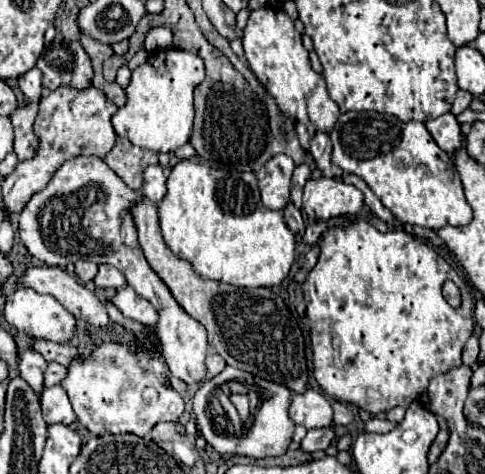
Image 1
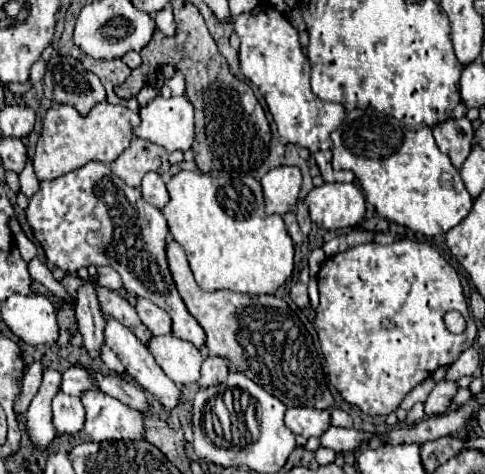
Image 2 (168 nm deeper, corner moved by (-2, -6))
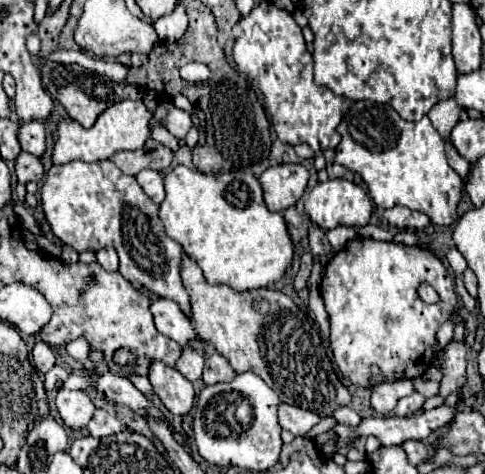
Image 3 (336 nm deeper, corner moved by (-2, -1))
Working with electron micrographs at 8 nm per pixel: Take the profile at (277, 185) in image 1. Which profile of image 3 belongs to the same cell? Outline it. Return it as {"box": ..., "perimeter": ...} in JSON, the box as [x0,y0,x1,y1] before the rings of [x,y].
{"box":[259,164,309,212],"perimeter":[[[279,164],[267,168],[259,182],[263,186],[263,198],[271,212],[283,212],[295,206],[307,188],[309,172],[301,164]]]}

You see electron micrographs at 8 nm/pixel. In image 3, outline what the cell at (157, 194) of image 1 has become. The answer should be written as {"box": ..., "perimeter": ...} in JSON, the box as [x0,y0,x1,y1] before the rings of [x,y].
{"box":[137,170,165,204],"perimeter":[[[141,170],[137,176],[139,186],[143,188],[143,192],[155,202],[161,204],[165,200],[165,190],[163,190],[163,174],[157,170]]]}

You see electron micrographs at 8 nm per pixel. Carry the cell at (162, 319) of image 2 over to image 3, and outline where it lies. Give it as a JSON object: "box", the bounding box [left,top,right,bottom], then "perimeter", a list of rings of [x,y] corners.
{"box":[151,298,199,348],"perimeter":[[[157,298],[157,300],[153,300],[151,314],[155,318],[157,330],[163,336],[175,340],[181,348],[189,348],[189,344],[193,340],[199,340],[191,318],[179,308],[177,302],[173,302],[169,298]]]}

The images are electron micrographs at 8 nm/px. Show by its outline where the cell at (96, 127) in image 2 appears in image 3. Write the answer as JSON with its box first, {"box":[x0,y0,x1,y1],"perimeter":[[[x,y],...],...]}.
{"box":[53,100,153,164],"perimeter":[[[123,100],[119,104],[109,106],[97,118],[93,128],[83,128],[79,122],[71,118],[61,120],[59,136],[53,148],[53,162],[55,164],[67,164],[73,160],[99,162],[111,158],[117,150],[139,150],[151,136],[151,118],[153,114],[147,110],[143,100]]]}

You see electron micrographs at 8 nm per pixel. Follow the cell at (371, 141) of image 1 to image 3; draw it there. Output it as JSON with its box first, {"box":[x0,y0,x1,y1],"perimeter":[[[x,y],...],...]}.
{"box":[335,100,463,226],"perimeter":[[[361,100],[353,102],[349,112],[337,126],[337,132],[341,134],[341,142],[337,146],[335,162],[363,178],[371,198],[379,208],[407,206],[411,210],[429,214],[433,224],[439,226],[451,226],[453,222],[457,222],[457,204],[461,202],[463,194],[463,178],[447,164],[443,138],[431,126],[431,120],[427,116],[423,116],[419,122],[405,122],[389,104]]]}

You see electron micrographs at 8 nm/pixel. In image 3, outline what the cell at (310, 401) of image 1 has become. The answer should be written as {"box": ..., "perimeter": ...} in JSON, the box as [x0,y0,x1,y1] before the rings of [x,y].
{"box":[279,404,319,436],"perimeter":[[[279,404],[279,424],[293,436],[307,436],[307,432],[319,422],[319,416],[299,406]]]}

